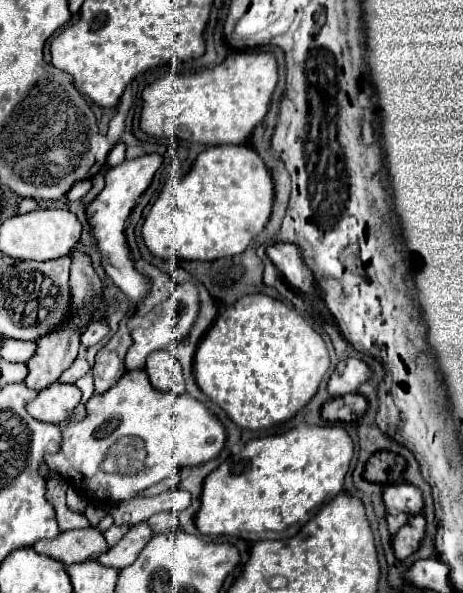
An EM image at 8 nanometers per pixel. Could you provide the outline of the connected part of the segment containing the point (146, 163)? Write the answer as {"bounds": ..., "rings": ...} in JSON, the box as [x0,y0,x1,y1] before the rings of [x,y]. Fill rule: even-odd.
{"bounds":[88,155,162,317],"rings":[[[142,155],[132,161],[124,161],[116,167],[110,167],[106,173],[106,185],[98,193],[98,197],[88,207],[88,221],[92,225],[92,233],[98,241],[98,247],[102,251],[102,267],[106,269],[108,277],[114,281],[114,285],[128,297],[128,317],[132,317],[138,311],[138,305],[146,299],[152,283],[146,275],[138,273],[134,267],[134,259],[130,253],[130,247],[126,243],[126,221],[138,201],[138,197],[148,189],[152,183],[154,173],[162,165],[162,155]]]}

